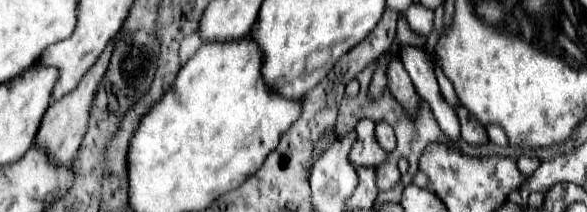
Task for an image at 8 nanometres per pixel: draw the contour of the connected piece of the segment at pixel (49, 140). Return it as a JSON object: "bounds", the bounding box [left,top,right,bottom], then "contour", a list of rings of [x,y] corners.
{"bounds":[36,43,114,165],"contour":[[[108,43],[108,47],[104,49],[104,53],[100,55],[100,59],[96,61],[96,65],[82,77],[82,81],[78,83],[78,87],[70,93],[66,93],[62,99],[54,101],[50,105],[50,111],[46,111],[46,119],[42,119],[42,127],[38,131],[38,139],[36,139],[36,147],[48,147],[52,153],[50,153],[50,159],[54,159],[54,163],[62,163],[62,165],[68,165],[84,135],[86,135],[86,129],[88,129],[88,119],[90,119],[90,111],[92,111],[92,105],[94,105],[94,99],[98,95],[98,89],[100,89],[100,83],[104,79],[104,73],[106,73],[106,67],[110,63],[110,55],[112,55],[112,49],[114,49],[114,43]]]}

